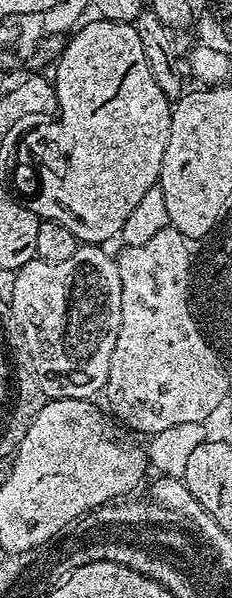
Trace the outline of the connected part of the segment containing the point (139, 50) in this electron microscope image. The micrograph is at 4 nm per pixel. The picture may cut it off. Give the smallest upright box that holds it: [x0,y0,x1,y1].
[33,21,173,244]

